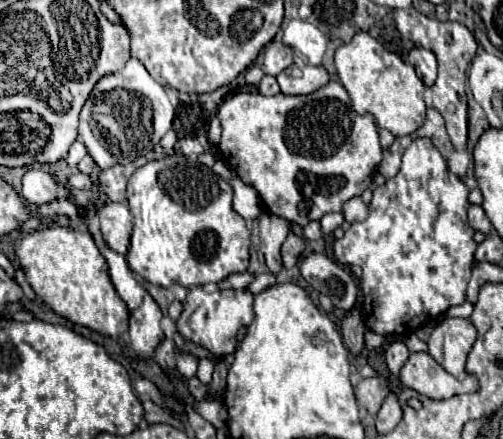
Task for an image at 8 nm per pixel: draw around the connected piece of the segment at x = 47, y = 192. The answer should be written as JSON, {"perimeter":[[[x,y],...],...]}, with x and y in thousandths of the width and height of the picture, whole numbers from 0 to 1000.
{"perimeter":[[[60,385],[44,408],[44,449],[60,462],[87,467],[111,449],[135,449],[135,431],[107,417],[103,399],[76,385]]]}

